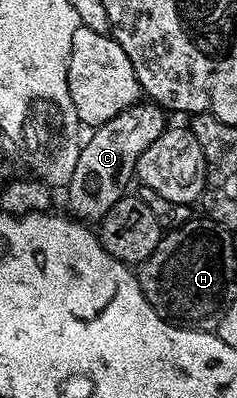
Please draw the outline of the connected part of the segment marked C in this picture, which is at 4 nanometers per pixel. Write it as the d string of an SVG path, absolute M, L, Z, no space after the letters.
M138 102L110 122L95 125L92 137L80 144L78 166L74 166L74 178L66 185L68 208L75 219L81 222L98 222L125 195L124 179L133 175L136 159L166 130L165 109L151 102Z

